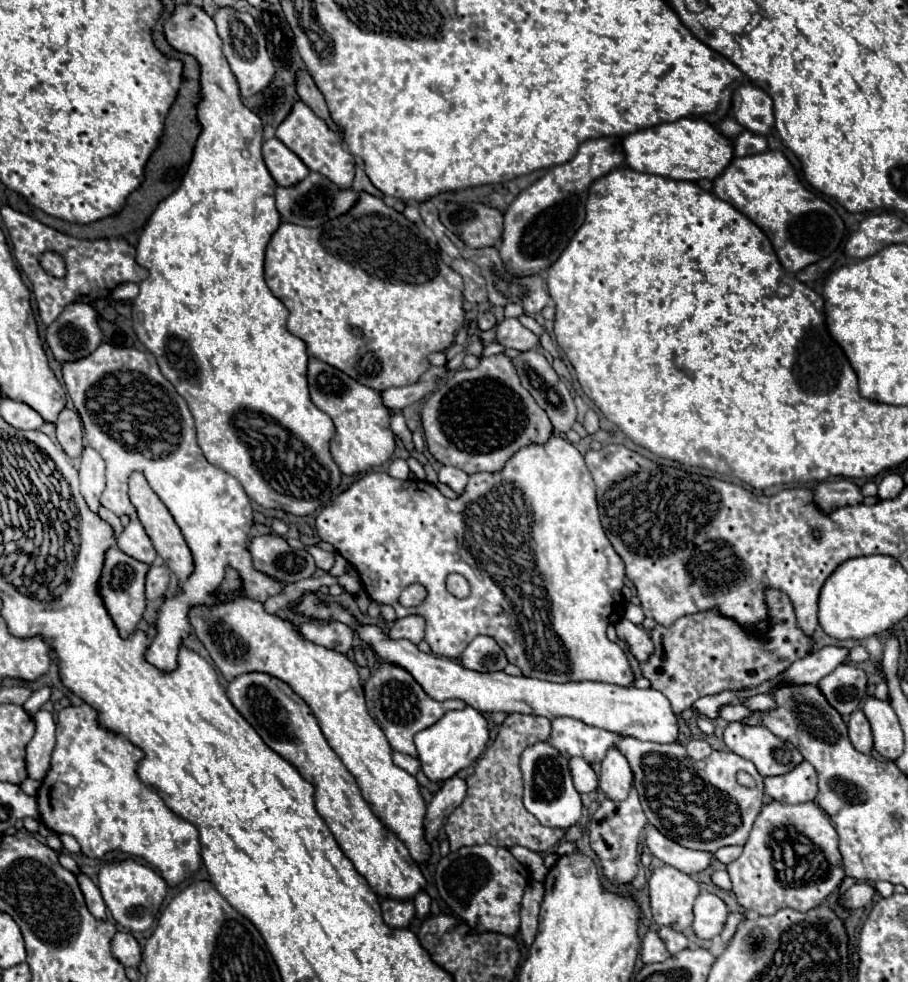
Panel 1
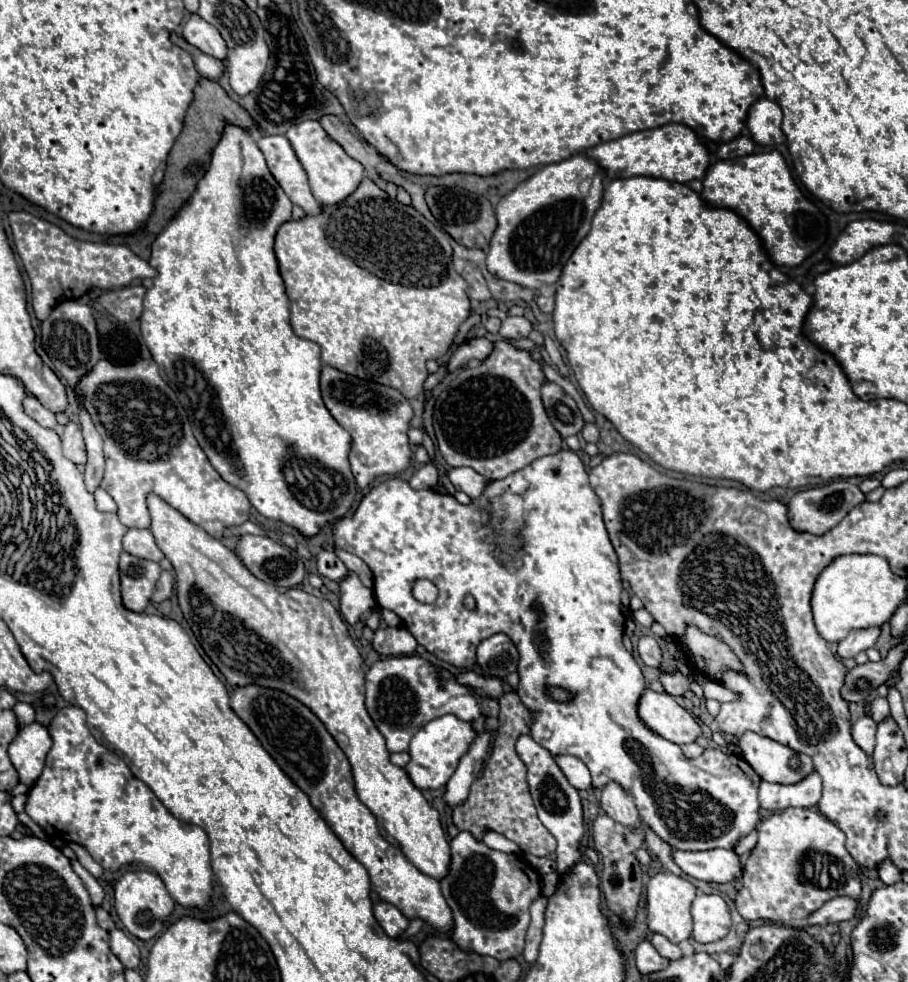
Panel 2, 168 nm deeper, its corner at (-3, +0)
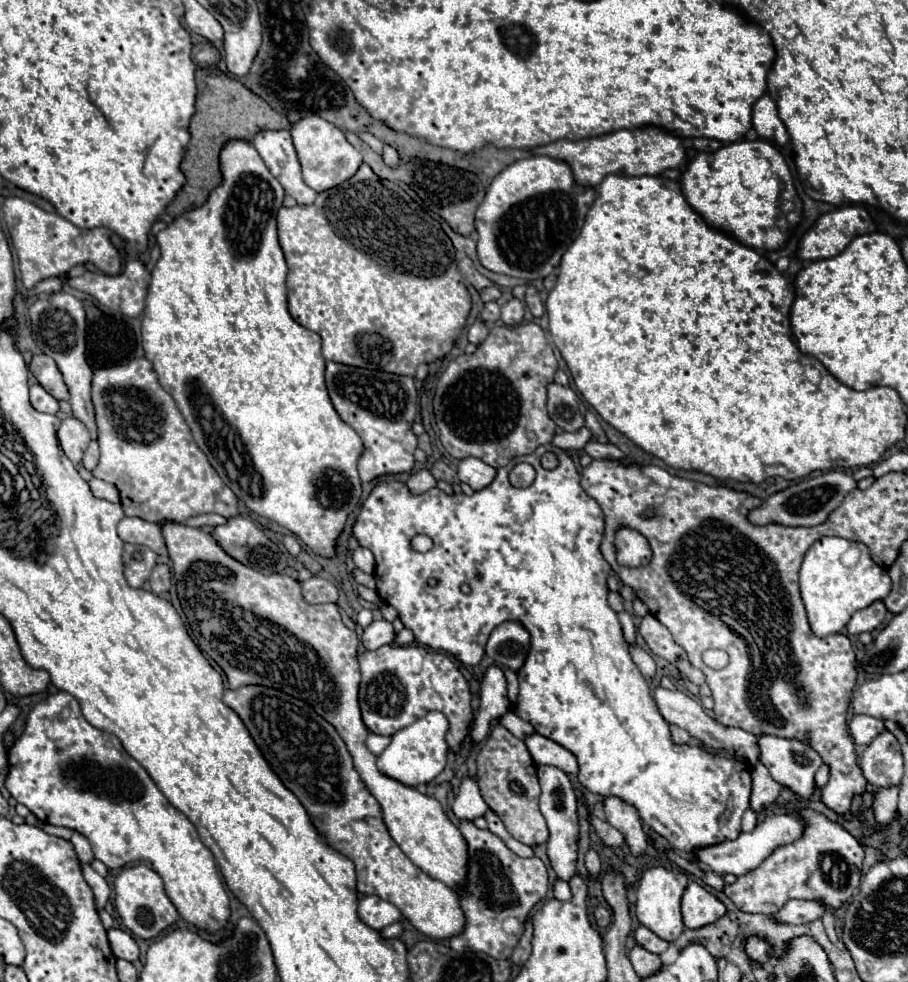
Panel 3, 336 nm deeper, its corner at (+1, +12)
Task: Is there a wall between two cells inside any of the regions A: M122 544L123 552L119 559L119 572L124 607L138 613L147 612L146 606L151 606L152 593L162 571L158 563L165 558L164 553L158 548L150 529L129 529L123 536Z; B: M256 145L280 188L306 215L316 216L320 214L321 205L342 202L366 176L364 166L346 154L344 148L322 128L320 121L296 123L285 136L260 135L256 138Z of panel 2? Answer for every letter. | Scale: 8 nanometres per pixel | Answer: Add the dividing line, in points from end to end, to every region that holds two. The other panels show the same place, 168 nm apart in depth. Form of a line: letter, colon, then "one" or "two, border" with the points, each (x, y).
A: two, border (123, 551), (145, 559), (152, 559), (157, 563)
B: two, border (285, 135), (305, 172), (311, 194), (321, 204)

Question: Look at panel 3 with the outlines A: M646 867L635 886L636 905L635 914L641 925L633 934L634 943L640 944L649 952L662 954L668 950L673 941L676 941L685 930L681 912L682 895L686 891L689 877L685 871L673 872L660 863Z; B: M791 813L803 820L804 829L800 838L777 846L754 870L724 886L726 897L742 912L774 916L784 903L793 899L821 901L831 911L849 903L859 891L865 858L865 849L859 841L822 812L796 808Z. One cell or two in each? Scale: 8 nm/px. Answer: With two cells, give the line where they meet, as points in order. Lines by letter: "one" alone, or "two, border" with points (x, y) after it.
A: two, border (641, 925), (646, 925), (671, 943)
B: one

